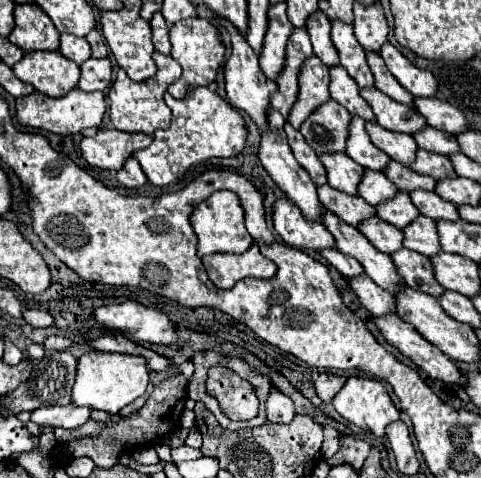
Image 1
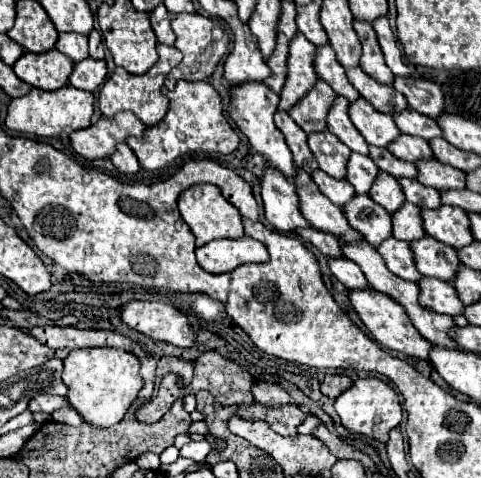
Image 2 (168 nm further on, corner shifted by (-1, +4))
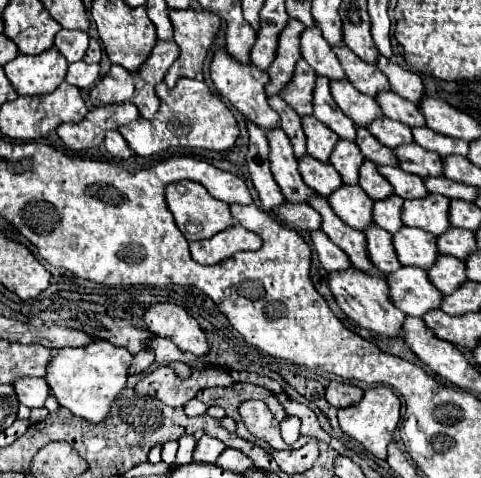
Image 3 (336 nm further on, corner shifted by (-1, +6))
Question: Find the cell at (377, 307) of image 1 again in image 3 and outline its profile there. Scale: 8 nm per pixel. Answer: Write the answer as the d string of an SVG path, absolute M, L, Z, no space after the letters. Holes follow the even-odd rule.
M318 231L318 233L312 233L312 243L314 243L314 249L318 253L318 259L322 263L322 267L330 273L336 273L336 271L342 271L346 267L350 267L350 259L346 257L346 253L342 253L342 249L338 245L334 245L328 235L324 231Z

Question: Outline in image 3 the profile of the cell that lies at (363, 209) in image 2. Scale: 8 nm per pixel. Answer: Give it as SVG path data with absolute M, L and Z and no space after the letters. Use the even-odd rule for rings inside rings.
M342 185L328 197L328 203L346 225L358 231L364 231L366 225L374 225L374 201L362 191L362 187Z

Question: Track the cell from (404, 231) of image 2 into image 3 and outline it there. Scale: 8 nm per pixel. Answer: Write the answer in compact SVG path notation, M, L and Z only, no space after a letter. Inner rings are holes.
M390 195L384 201L374 203L374 223L388 233L396 233L402 227L402 205L404 199L398 195Z

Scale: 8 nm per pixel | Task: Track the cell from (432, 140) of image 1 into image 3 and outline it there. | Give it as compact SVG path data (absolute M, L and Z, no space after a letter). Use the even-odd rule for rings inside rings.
M388 91L388 93L380 93L376 97L378 105L382 107L382 113L388 117L388 119L394 119L394 121L400 121L408 127L424 127L426 119L422 117L418 105L398 97L396 93Z

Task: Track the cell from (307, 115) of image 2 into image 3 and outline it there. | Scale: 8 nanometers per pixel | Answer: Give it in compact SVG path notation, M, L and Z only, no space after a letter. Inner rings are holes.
M298 61L294 77L290 81L290 85L280 93L280 97L300 115L300 117L308 117L312 115L312 95L314 95L314 81L316 81L316 73L314 69L310 69L310 65L306 65L306 61Z

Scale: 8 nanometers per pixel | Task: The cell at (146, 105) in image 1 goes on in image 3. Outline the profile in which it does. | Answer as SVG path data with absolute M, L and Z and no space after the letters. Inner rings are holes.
M158 41L156 47L150 53L150 59L146 59L142 63L140 71L128 73L124 67L114 65L110 69L110 73L106 77L102 77L96 83L96 87L92 89L92 93L90 93L92 103L96 107L100 107L100 105L114 105L114 103L134 103L144 119L152 119L156 115L158 107L160 107L160 99L156 97L154 87L156 87L156 83L160 83L164 79L168 67L178 59L178 55L180 55L180 49L178 49L178 45L174 41Z

